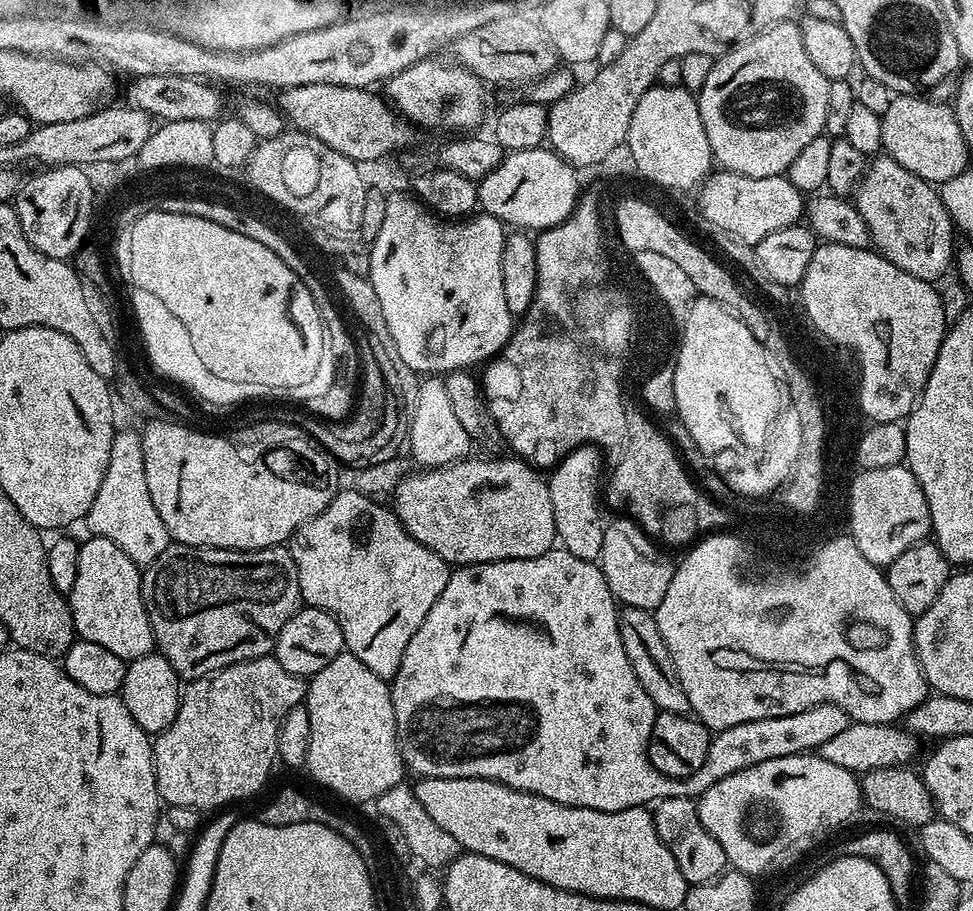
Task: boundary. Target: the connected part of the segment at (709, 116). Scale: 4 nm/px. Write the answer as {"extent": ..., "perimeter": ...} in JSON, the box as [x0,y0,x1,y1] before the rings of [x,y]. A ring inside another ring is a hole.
{"extent":[698,22,830,178],"perimeter":[[[781,22],[779,24],[773,24],[772,27],[756,33],[752,39],[729,47],[713,63],[710,75],[706,77],[706,86],[702,86],[698,93],[698,103],[700,105],[700,113],[702,114],[702,126],[706,130],[706,138],[710,142],[713,161],[725,172],[737,172],[750,178],[770,178],[771,176],[785,175],[790,162],[794,162],[794,158],[799,151],[807,146],[809,142],[814,142],[814,138],[825,135],[826,109],[830,106],[830,86],[828,82],[828,77],[822,74],[822,70],[818,70],[818,66],[810,60],[810,54],[806,52],[799,23]]]}

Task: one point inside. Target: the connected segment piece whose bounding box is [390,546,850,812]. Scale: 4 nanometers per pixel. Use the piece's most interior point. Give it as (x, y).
(518, 674)

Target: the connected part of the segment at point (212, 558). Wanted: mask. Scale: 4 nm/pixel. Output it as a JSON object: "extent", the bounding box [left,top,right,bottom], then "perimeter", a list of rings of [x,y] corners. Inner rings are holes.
{"extent":[140,542,302,681],"perimeter":[[[172,542],[169,543],[166,550],[162,550],[162,554],[158,554],[158,558],[154,558],[152,564],[143,569],[140,589],[146,606],[146,614],[150,618],[155,647],[158,649],[159,655],[166,657],[170,666],[174,666],[176,673],[185,681],[197,680],[200,676],[211,676],[212,673],[220,672],[231,664],[269,655],[275,649],[276,639],[282,630],[282,626],[286,626],[286,622],[298,611],[302,604],[300,587],[298,586],[298,570],[294,566],[294,558],[288,553],[287,547],[284,546],[239,552],[233,548],[195,548],[189,544]]]}

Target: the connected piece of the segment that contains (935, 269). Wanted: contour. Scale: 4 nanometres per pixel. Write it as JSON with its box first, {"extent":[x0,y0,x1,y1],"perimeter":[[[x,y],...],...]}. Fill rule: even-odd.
{"extent":[854,154,954,282],"perimeter":[[[880,154],[867,165],[864,175],[854,189],[854,203],[858,214],[862,214],[862,222],[866,222],[866,230],[870,230],[875,251],[885,256],[898,270],[906,270],[906,274],[914,274],[914,278],[922,278],[929,282],[943,281],[948,268],[954,264],[954,247],[952,248],[952,232],[954,225],[946,206],[942,202],[939,191],[928,184],[918,174],[910,174],[906,166],[898,166],[894,158]]]}

